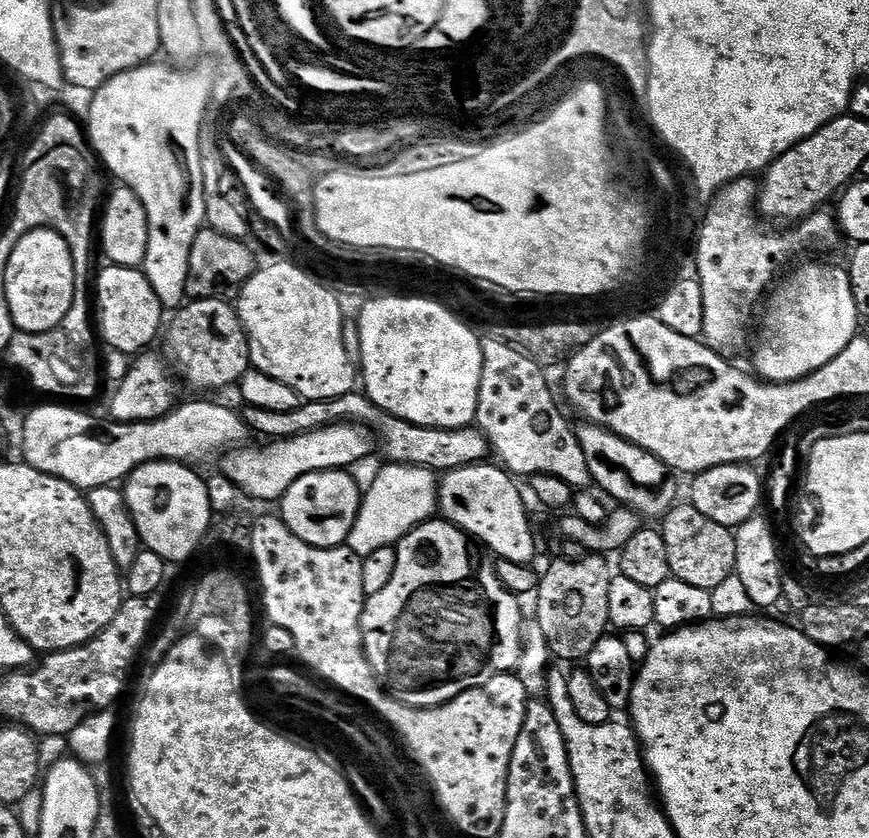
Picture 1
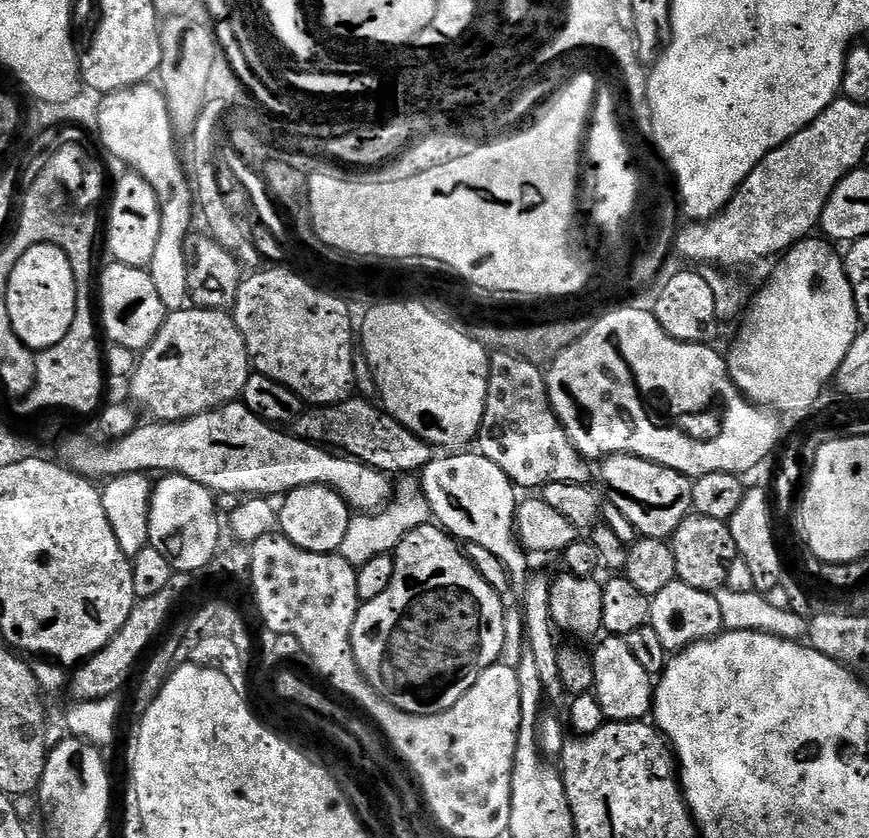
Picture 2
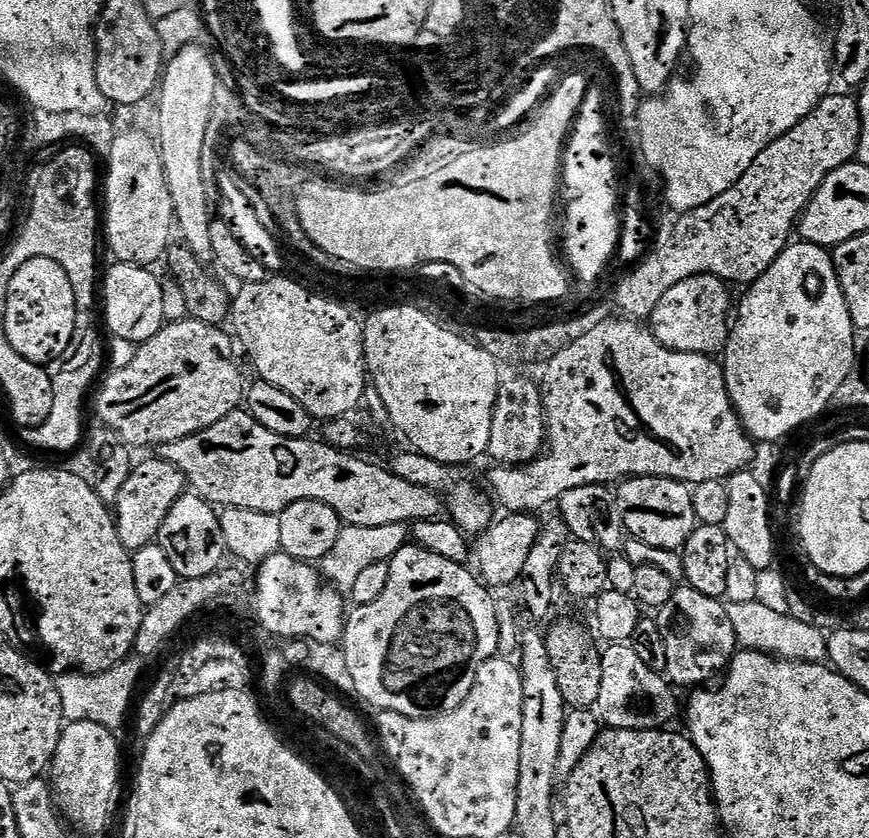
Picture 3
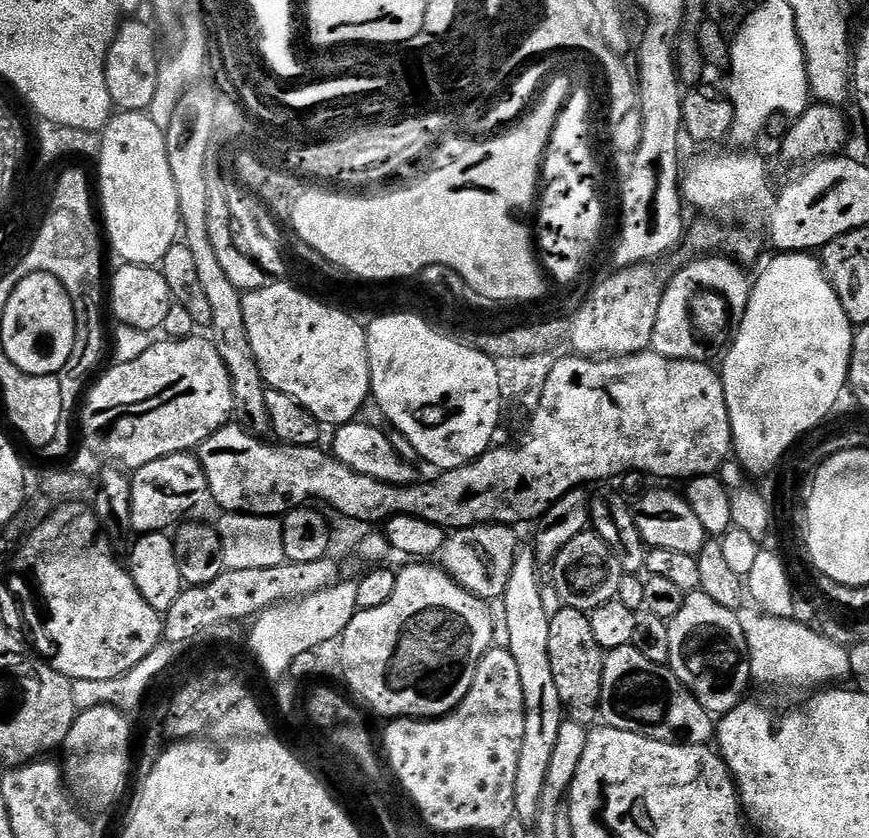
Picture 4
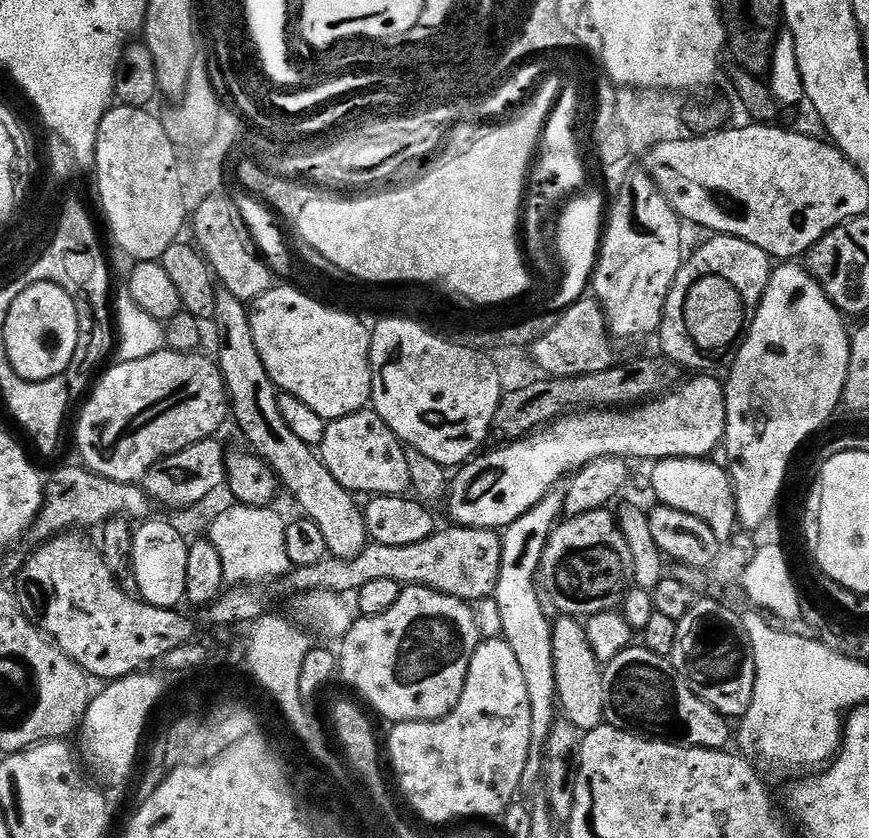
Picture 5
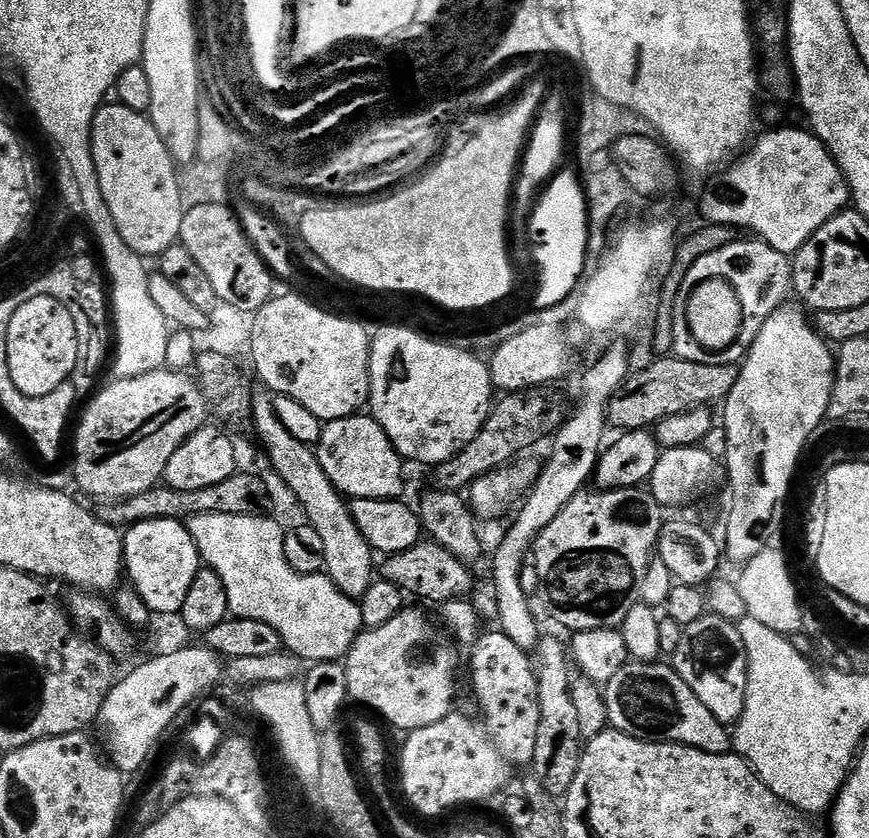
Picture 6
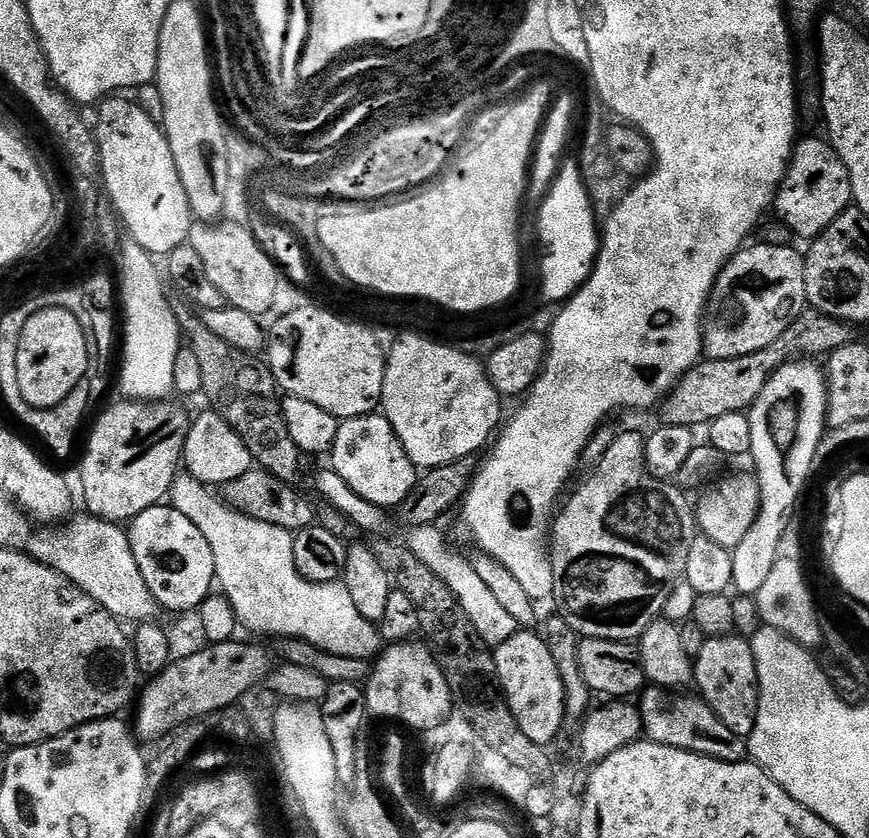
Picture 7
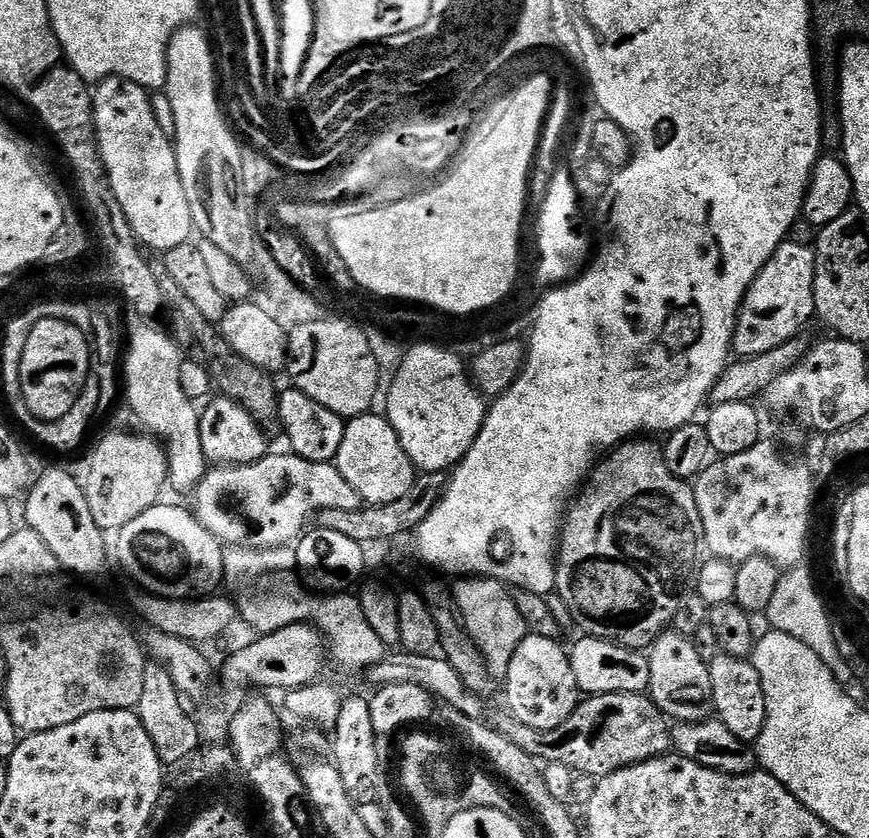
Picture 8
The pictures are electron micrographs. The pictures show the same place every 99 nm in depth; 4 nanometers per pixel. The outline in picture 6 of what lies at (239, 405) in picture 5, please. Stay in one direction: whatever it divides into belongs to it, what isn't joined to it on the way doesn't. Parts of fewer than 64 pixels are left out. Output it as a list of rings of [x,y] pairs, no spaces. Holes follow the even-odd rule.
[[[260,388],[253,393],[252,419],[255,437],[270,458],[274,470],[300,500],[309,516],[310,524],[318,531],[323,544],[326,574],[338,586],[340,592],[359,600],[373,582],[376,556],[358,530],[349,503],[322,470],[315,449],[309,444],[298,441],[298,438],[294,438],[286,426],[282,425],[281,419],[278,418],[275,397],[267,389]]]

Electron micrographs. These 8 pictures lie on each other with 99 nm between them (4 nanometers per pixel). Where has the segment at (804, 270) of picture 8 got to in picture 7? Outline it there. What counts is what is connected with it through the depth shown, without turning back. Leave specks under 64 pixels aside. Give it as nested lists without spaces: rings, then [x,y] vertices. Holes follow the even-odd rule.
[[[780,244],[745,246],[729,260],[712,289],[703,355],[710,360],[742,358],[770,347],[808,304],[804,256]]]

